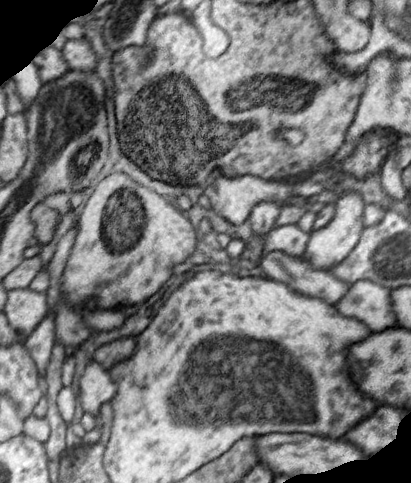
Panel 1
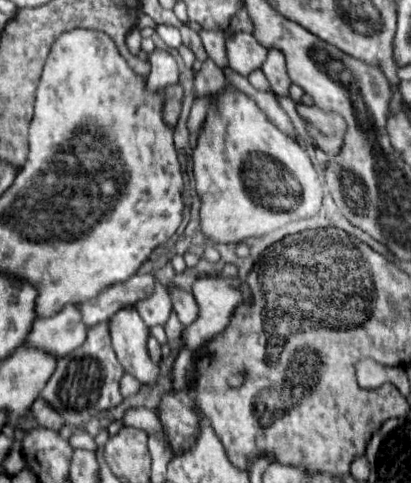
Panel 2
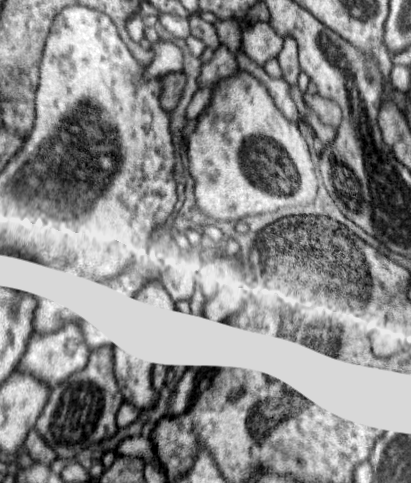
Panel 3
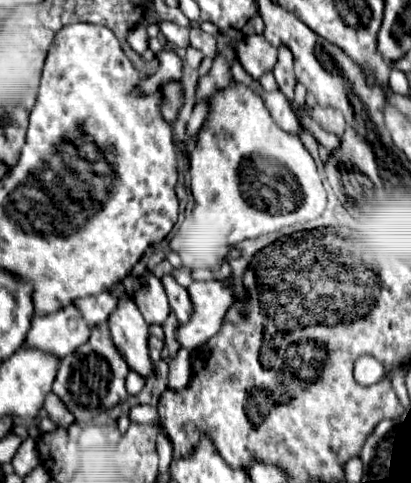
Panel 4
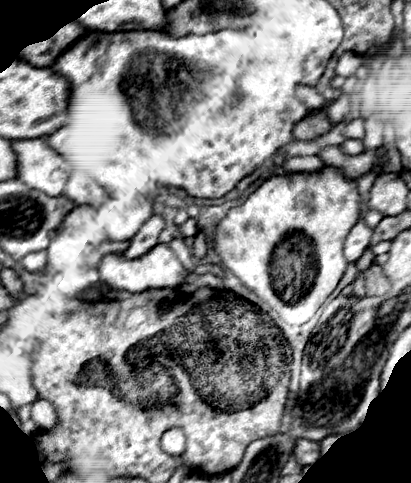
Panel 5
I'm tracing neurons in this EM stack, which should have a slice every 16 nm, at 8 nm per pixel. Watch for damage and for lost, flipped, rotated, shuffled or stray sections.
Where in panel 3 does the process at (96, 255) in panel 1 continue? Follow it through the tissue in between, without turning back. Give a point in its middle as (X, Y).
(250, 158)

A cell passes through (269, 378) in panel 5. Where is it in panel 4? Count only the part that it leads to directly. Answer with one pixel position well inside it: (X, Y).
(270, 387)

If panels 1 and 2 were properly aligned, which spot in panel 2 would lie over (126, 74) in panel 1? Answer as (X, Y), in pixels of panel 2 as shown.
(394, 280)

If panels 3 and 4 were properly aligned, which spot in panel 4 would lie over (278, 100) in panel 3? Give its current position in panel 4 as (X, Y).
(276, 114)

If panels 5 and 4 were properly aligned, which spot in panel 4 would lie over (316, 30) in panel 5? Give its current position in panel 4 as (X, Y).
(89, 49)

